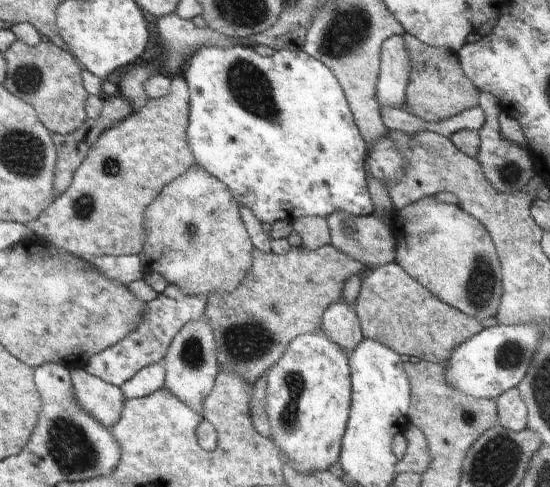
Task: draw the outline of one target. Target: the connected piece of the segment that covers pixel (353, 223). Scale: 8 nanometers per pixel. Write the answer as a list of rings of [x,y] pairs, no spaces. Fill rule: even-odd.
[[[334,211],[325,218],[331,237],[332,247],[348,257],[372,267],[386,265],[394,262],[396,252],[396,239],[390,226],[384,225],[380,218],[374,214],[366,217],[358,217],[346,213],[346,211]]]

